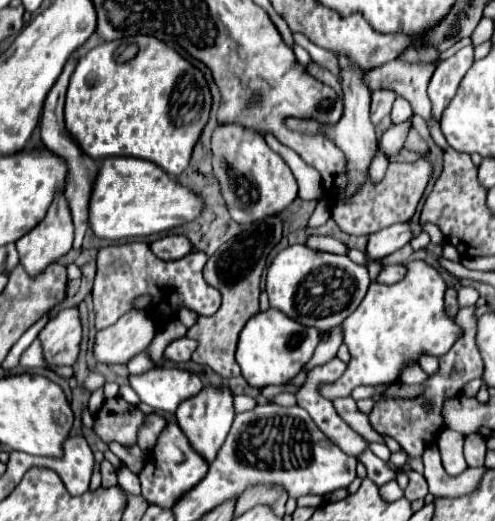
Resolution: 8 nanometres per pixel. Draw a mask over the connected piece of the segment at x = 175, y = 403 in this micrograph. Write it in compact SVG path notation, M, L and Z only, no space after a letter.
M153 367L141 375L129 375L133 391L149 407L175 413L177 407L203 389L199 375L177 367Z

